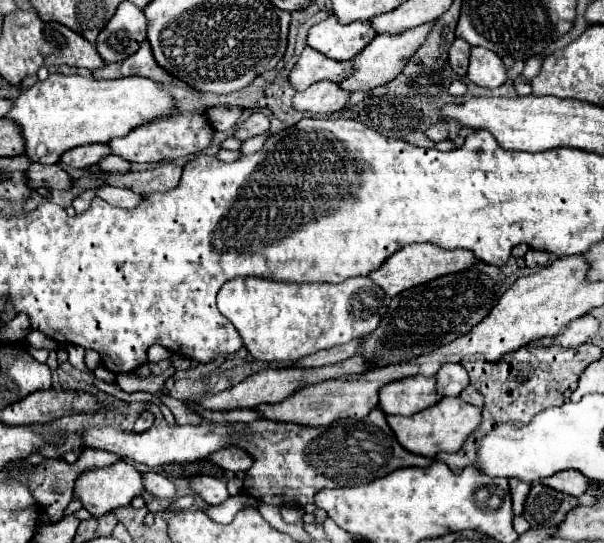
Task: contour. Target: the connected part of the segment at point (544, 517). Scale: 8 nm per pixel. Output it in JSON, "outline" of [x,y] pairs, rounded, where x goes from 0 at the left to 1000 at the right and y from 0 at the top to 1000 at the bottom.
{"outline":[[[887,890],[874,908],[864,948],[881,971],[921,971],[954,930],[960,930],[954,915]]]}

